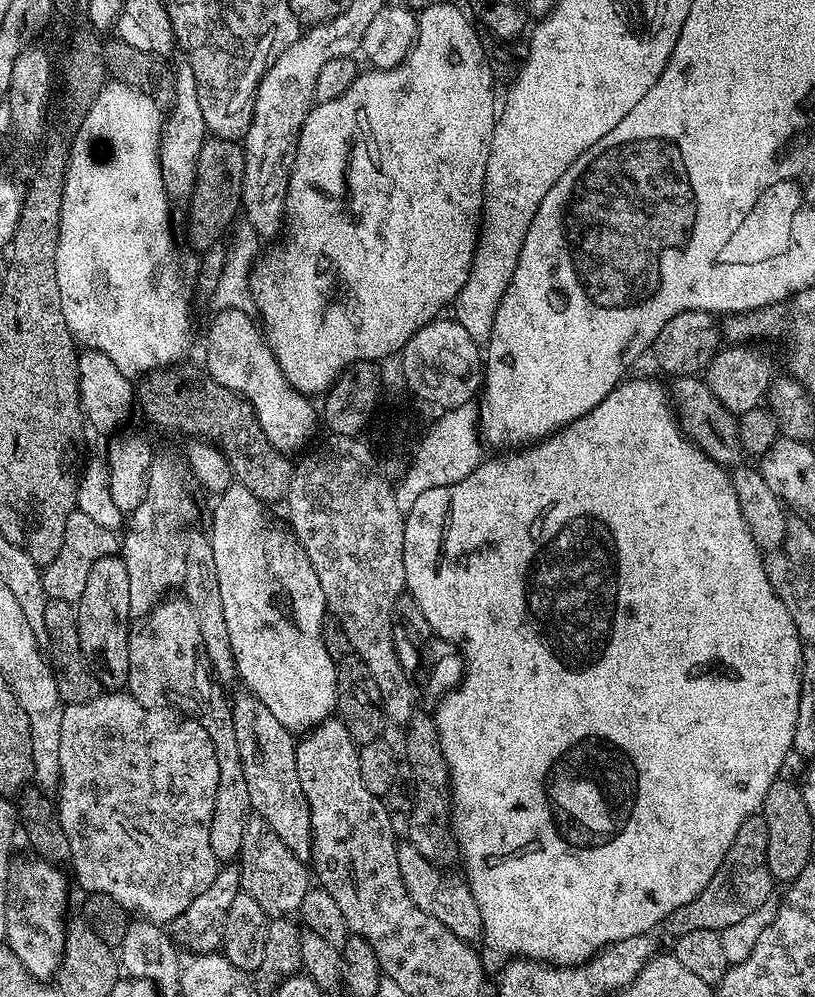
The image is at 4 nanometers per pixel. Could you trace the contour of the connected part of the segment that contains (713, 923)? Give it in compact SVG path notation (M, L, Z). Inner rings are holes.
M763 815L748 816L742 822L742 830L734 834L734 843L726 850L726 858L722 858L722 866L710 878L706 890L698 894L686 906L678 906L669 914L666 928L672 931L673 937L690 934L690 930L714 930L720 933L726 926L734 926L734 922L746 918L746 914L754 914L758 906L773 895L774 881L770 874L770 866L766 862L766 842L770 842L770 834L766 830Z

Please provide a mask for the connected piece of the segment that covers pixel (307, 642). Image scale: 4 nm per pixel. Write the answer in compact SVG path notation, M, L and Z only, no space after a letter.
M232 482L223 492L215 497L216 505L212 508L212 532L210 539L214 550L214 567L218 569L218 590L222 593L222 611L226 613L226 626L230 633L230 650L234 650L234 662L236 663L236 675L242 681L243 687L266 702L266 707L286 726L293 734L303 734L329 719L336 712L336 665L337 661L326 654L326 646L322 646L322 622L326 615L326 605L322 594L322 582L318 582L318 574L314 574L314 566L306 554L306 550L300 541L287 527L279 528L276 520L267 512L265 501L260 500L246 486Z

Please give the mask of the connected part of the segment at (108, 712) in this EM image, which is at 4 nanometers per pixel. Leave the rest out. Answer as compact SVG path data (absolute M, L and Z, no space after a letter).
M112 690L107 694L96 696L90 702L67 705L62 714L62 774L60 775L60 786L58 789L58 811L60 814L60 821L62 822L62 830L66 830L66 838L70 838L70 854L72 855L70 867L76 871L76 880L85 888L85 893L91 894L97 892L98 894L106 894L110 898L117 900L129 913L146 920L153 920L154 923L161 926L171 925L172 920L178 918L178 914L182 914L182 910L186 910L186 906L190 906L190 902L194 902L194 898L198 898L198 894L202 894L206 890L206 886L210 886L210 882L214 882L218 871L216 855L214 854L214 850L210 850L210 822L214 818L214 802L218 794L218 774L220 773L216 747L210 738L210 734L201 726L199 720L193 718L191 715L181 714L179 711L176 711L177 713L172 711L173 710L169 710L168 708L147 708L146 706L142 706L142 702L138 702L124 690Z

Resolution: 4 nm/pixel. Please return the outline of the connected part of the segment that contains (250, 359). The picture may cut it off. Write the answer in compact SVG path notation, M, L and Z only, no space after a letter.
M222 308L215 315L208 324L208 353L204 356L208 375L226 390L234 390L254 410L270 446L285 454L307 449L308 439L316 432L316 420L318 424L317 405L315 408L309 397L286 382L286 374L282 374L261 325L253 317L252 321L248 312Z

